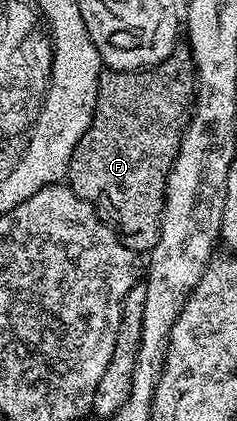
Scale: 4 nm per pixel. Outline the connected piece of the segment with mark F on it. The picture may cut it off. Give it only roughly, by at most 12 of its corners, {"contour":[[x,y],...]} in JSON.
{"contour":[[194,62],[106,68],[65,181],[110,205],[132,251],[160,240]]}

